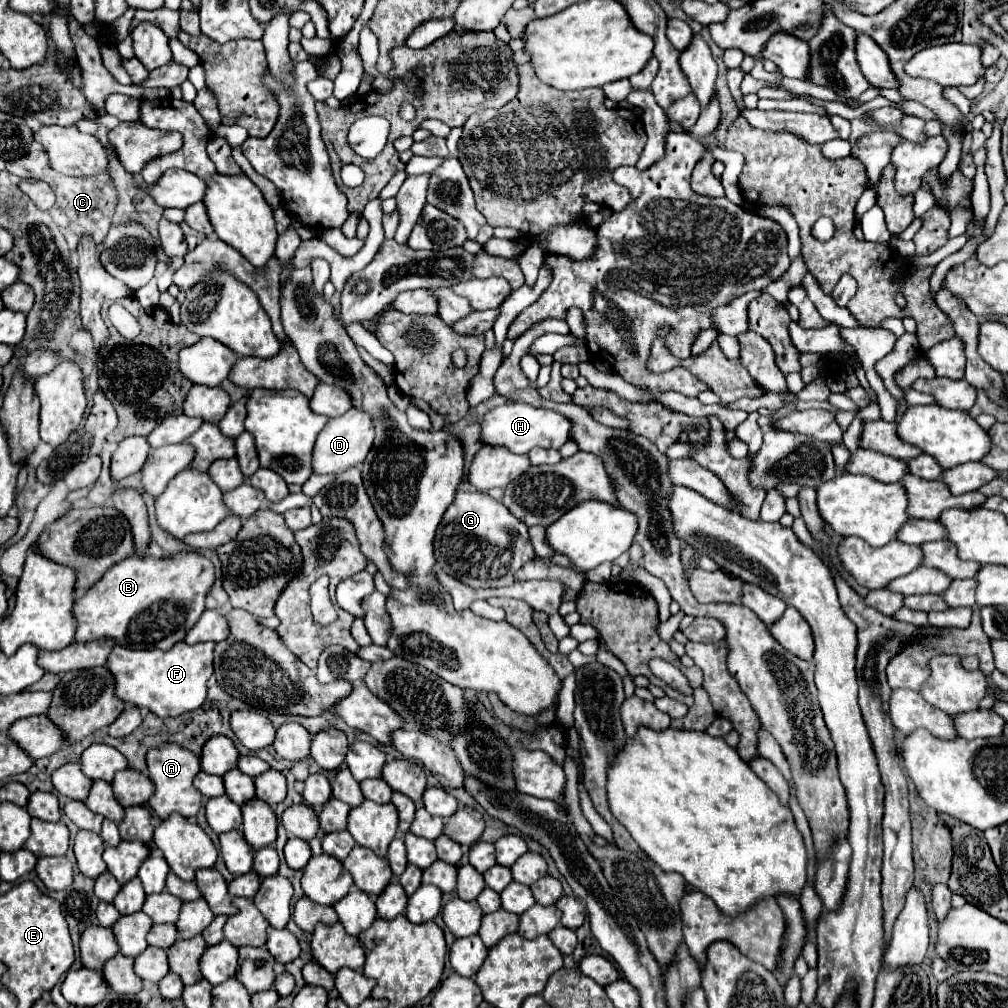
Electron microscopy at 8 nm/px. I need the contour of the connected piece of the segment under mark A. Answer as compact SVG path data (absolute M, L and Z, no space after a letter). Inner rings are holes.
M166 742L158 748L152 748L146 754L146 766L148 766L150 780L156 784L156 792L150 798L150 806L160 818L168 818L172 812L178 812L184 818L192 818L198 814L202 806L202 794L192 786L192 780L200 772L200 758L194 752L174 742Z

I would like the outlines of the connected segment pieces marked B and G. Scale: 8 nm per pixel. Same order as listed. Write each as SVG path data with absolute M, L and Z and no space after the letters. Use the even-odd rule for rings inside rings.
M182 552L162 560L130 556L106 570L84 596L76 598L74 642L110 638L130 650L170 650L198 622L212 584L214 566L196 552Z
M458 490L454 502L442 516L436 530L434 554L438 566L474 588L502 588L514 584L514 574L534 558L528 526L512 516L504 504L484 492Z

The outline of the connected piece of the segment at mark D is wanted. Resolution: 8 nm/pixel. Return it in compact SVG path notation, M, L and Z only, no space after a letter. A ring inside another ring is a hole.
M350 408L346 414L326 422L322 432L316 438L312 454L312 472L314 474L340 474L356 464L360 464L370 452L374 442L374 426L366 412Z

